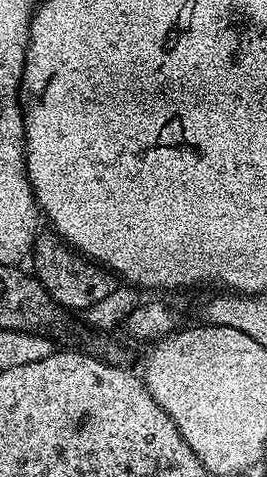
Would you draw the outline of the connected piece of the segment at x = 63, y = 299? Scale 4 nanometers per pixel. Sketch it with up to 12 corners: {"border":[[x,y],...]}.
{"border":[[39,233],[33,273],[67,311],[86,312],[116,287],[113,273]]}

